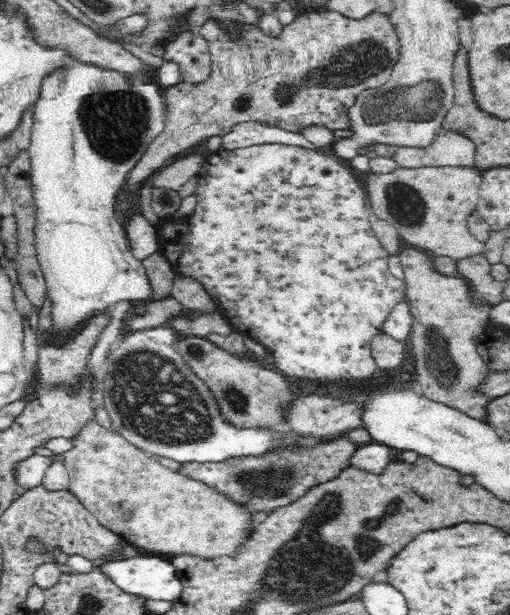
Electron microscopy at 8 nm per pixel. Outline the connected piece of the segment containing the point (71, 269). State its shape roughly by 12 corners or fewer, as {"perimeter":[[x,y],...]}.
{"perimeter":[[86,63],[32,111],[34,247],[63,346],[147,276],[115,202],[163,92]]}

